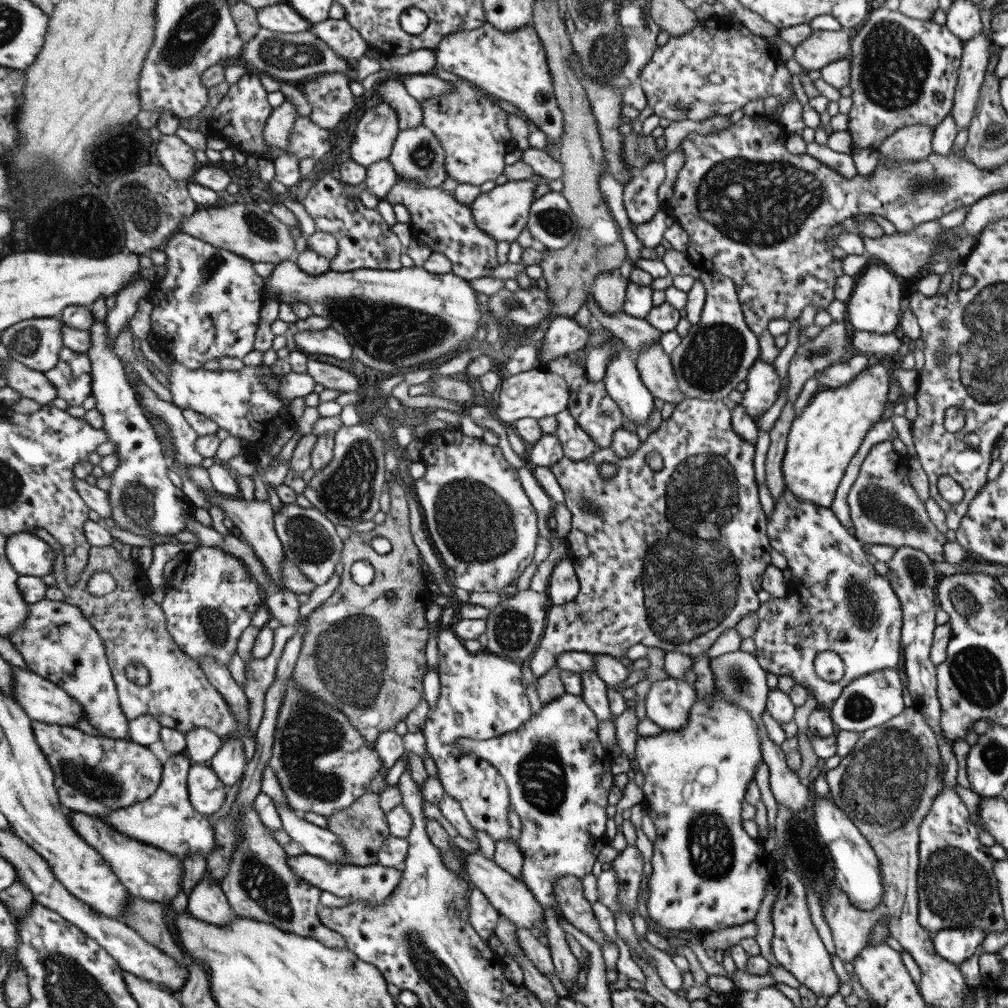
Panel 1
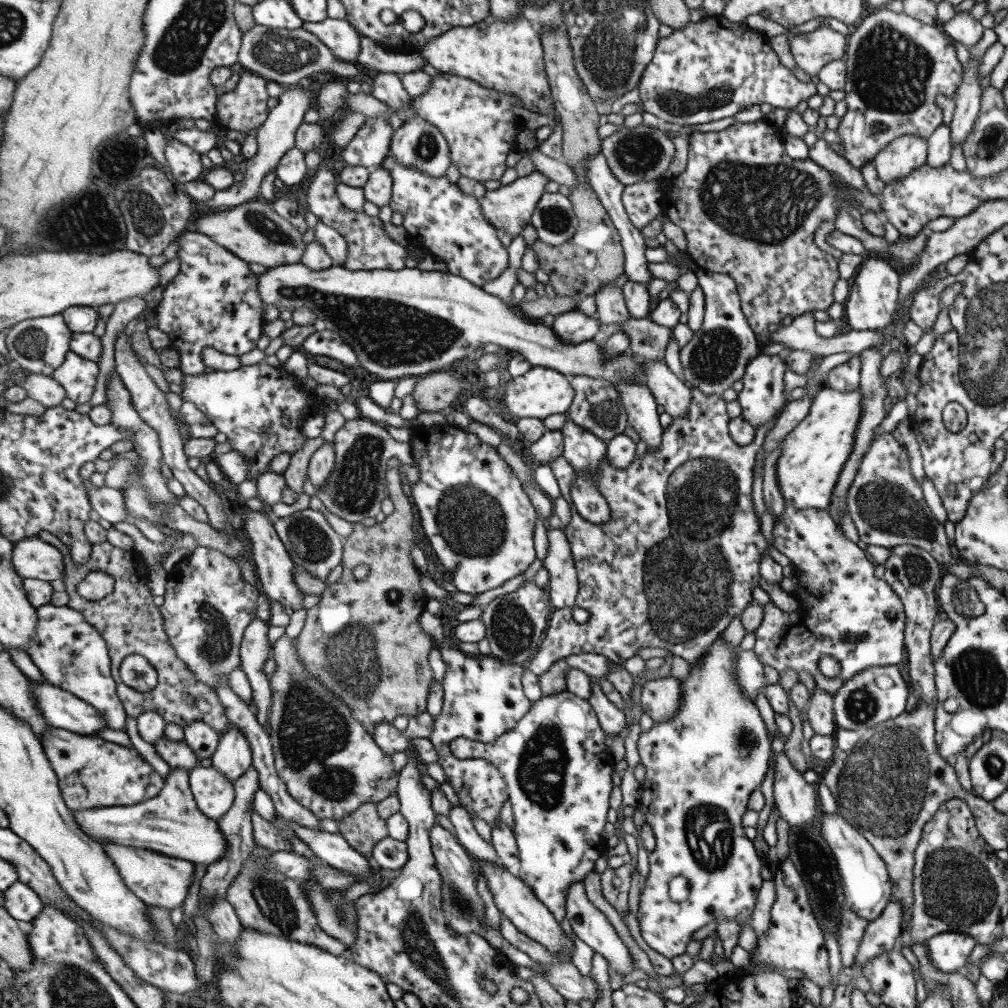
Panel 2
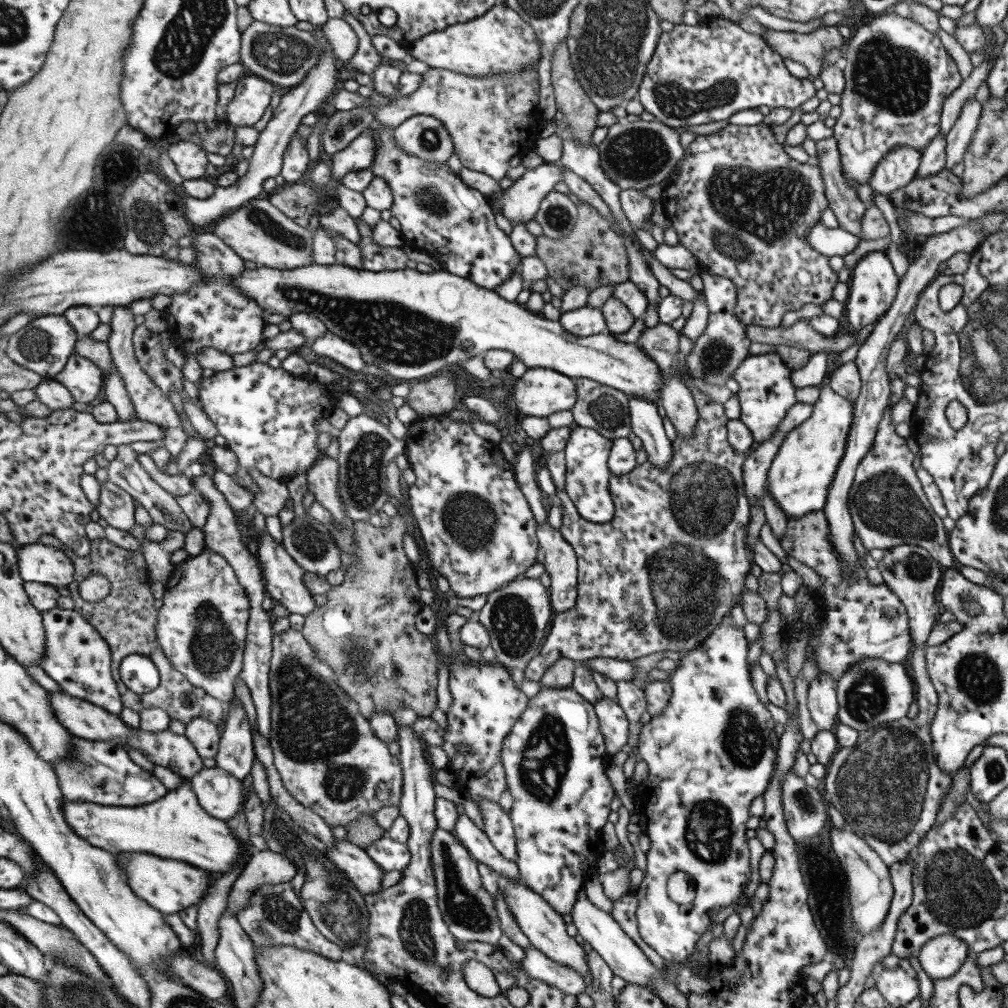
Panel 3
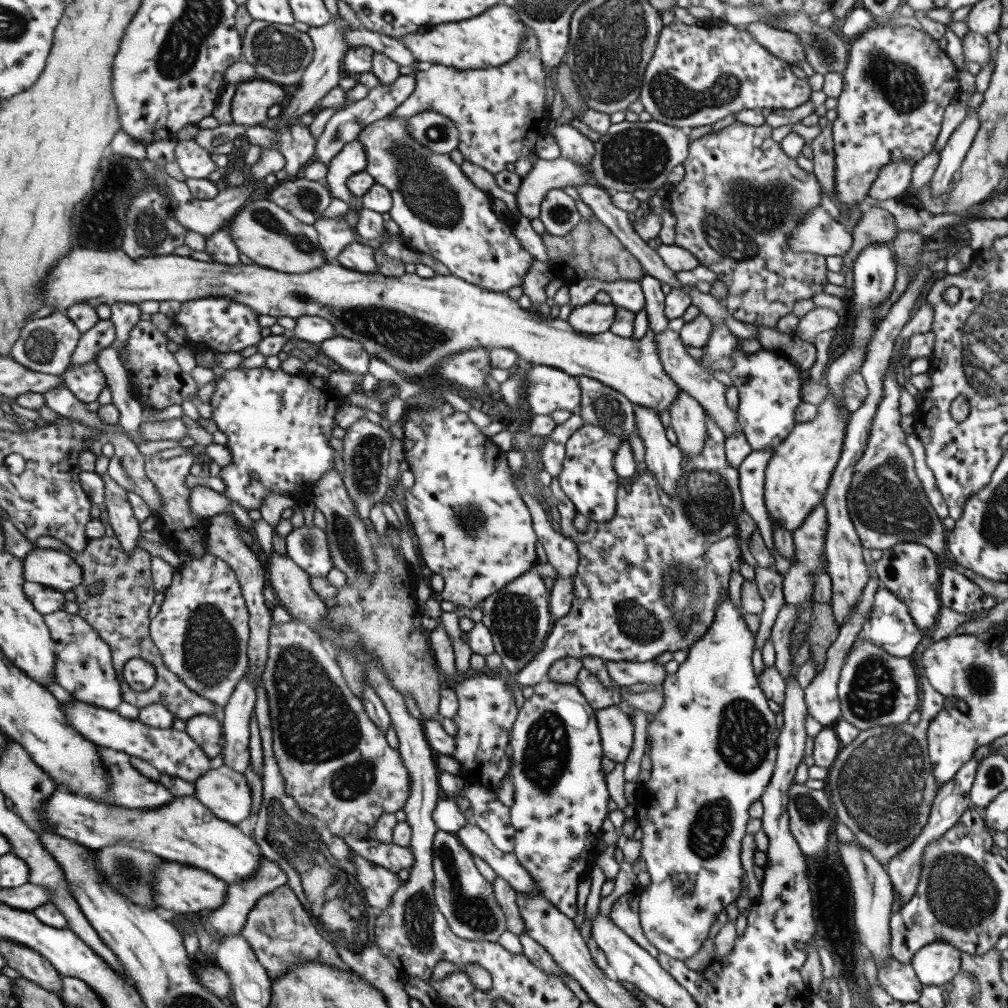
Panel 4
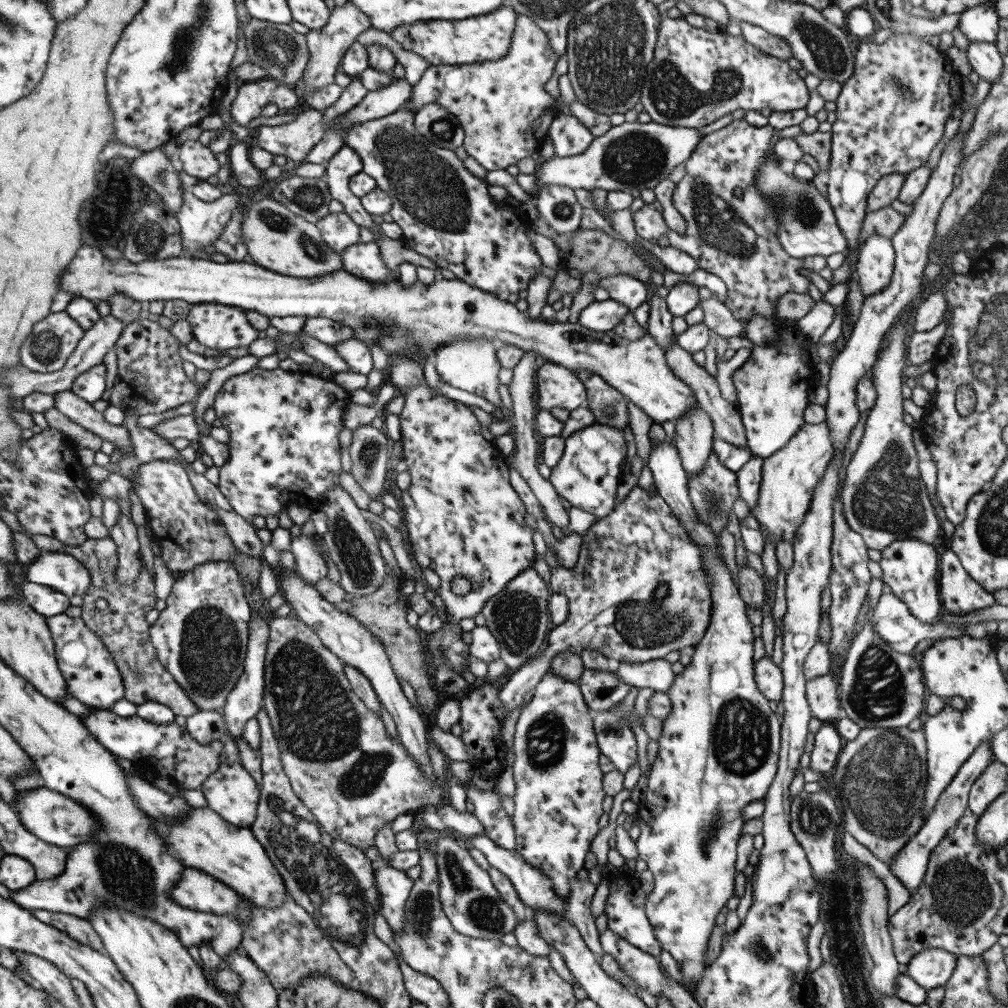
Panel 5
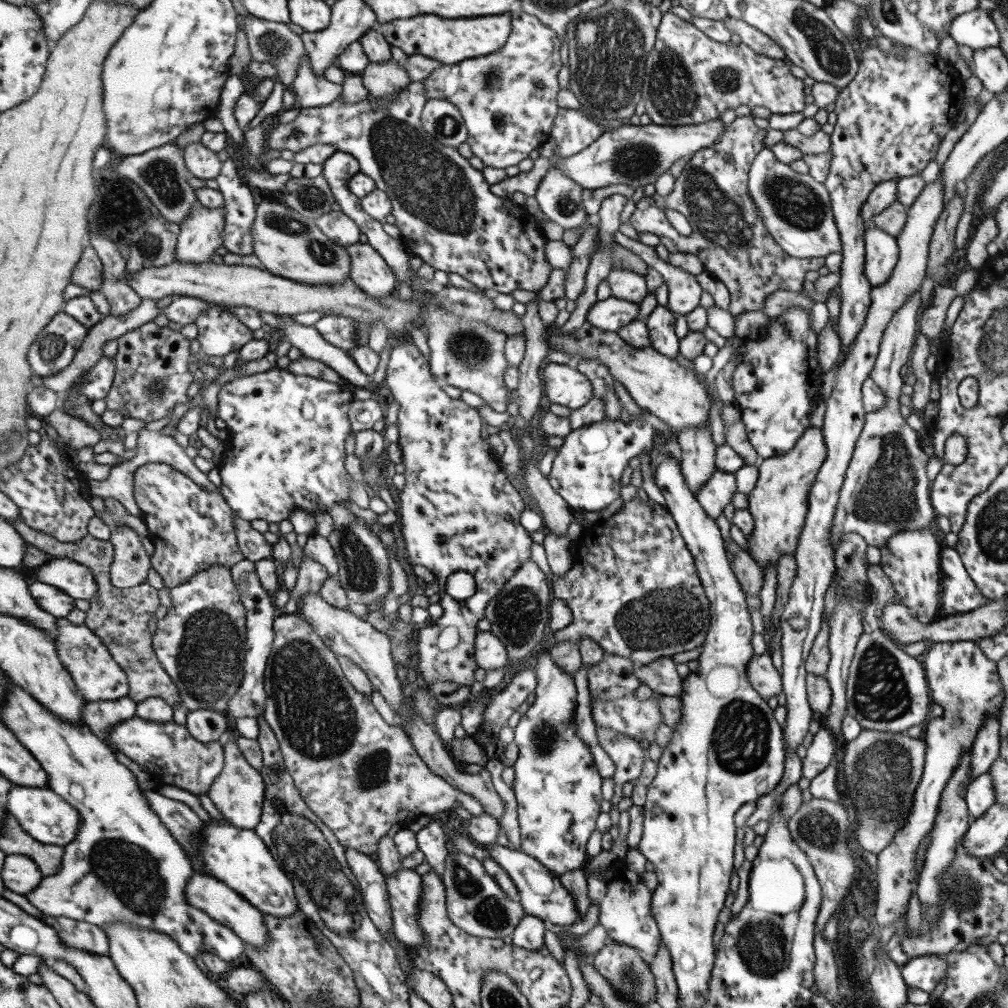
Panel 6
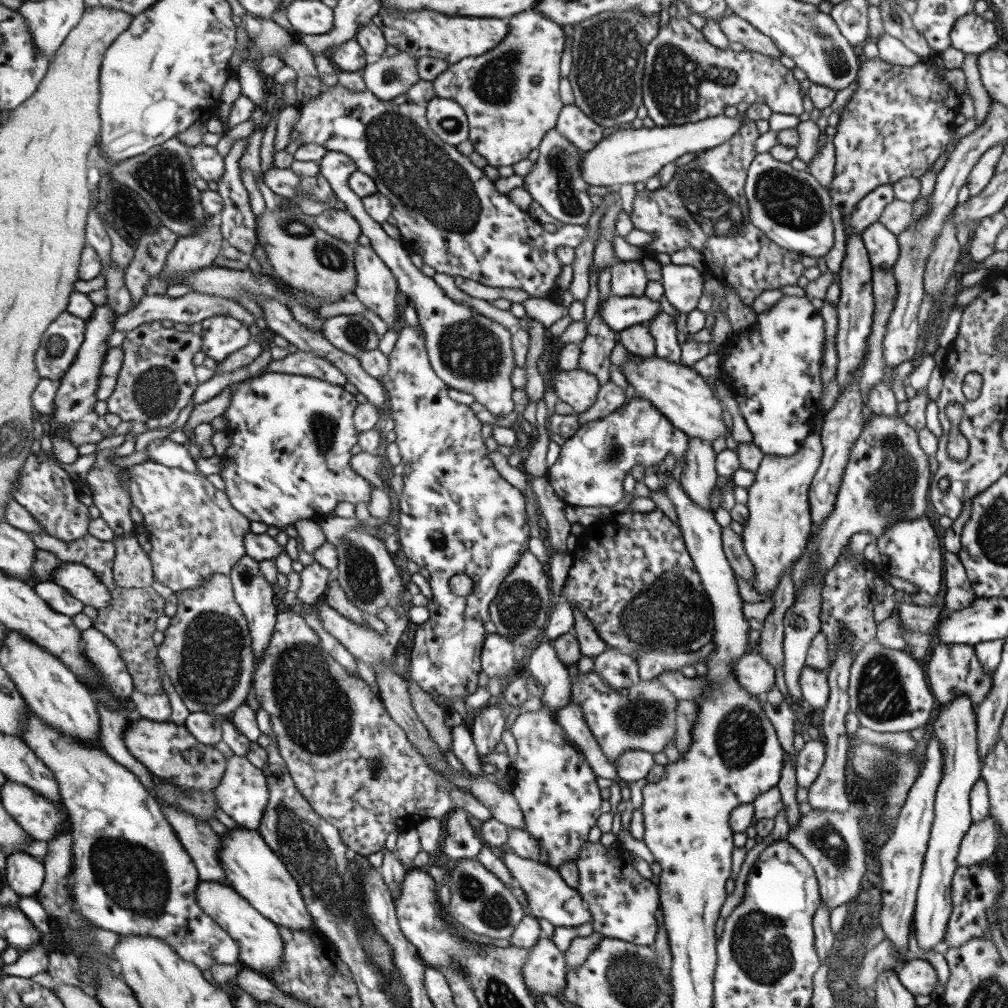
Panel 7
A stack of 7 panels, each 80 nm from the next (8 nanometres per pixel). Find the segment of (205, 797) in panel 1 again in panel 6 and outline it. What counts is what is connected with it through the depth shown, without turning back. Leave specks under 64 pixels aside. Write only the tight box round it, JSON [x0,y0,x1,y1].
[207,739,267,830]

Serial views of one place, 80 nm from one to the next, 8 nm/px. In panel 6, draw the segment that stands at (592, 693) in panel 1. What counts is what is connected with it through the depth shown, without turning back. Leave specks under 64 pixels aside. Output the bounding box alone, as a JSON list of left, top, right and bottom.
[595,727,643,806]

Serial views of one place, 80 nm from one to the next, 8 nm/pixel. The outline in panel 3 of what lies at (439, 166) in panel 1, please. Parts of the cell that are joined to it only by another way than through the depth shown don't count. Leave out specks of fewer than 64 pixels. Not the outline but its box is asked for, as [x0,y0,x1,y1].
[393,114,453,162]

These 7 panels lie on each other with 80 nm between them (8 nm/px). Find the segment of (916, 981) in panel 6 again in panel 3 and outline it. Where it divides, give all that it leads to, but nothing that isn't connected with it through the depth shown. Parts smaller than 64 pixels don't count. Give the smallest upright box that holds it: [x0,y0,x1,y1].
[915,934,969,980]

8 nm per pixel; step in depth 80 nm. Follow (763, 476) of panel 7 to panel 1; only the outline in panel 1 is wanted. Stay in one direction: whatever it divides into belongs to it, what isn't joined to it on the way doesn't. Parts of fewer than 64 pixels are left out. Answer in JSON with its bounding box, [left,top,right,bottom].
[781,364,890,506]

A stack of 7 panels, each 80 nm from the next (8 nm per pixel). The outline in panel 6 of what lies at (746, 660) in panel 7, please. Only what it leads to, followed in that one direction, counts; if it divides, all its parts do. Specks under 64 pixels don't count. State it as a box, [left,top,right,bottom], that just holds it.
[746,652,782,700]

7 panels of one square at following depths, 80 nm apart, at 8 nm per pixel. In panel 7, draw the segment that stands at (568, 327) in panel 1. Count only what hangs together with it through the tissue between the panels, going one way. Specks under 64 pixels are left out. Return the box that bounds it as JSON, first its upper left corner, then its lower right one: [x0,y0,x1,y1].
[600,296,661,332]

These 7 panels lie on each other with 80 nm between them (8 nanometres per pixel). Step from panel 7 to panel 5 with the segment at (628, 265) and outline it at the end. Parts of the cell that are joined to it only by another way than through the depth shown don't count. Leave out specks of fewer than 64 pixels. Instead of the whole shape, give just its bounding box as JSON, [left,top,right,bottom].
[595,274,646,312]

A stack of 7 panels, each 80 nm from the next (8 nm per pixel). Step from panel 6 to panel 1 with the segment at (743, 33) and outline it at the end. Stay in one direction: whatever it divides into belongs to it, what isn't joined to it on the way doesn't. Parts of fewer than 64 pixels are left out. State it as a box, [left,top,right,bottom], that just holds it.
[792,30,852,70]

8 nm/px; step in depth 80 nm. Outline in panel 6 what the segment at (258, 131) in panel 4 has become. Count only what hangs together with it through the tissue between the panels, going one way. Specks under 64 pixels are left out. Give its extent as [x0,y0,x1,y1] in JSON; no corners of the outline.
[267,80,552,294]

